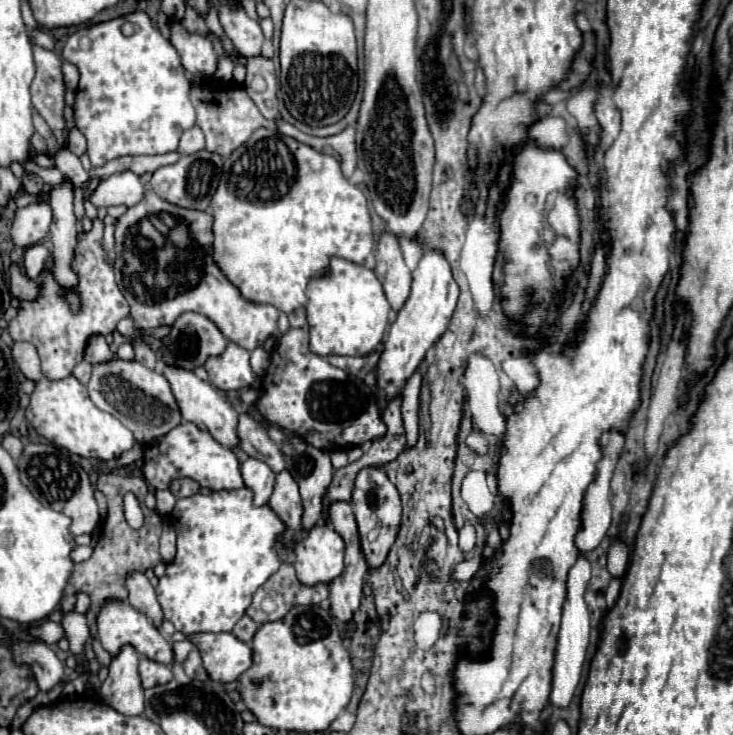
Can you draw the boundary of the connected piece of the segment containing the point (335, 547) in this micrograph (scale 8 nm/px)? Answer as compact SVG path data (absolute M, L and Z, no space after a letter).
M318 523L306 533L306 537L296 541L294 557L296 557L296 561L294 561L296 575L304 585L330 583L344 571L344 541L330 525Z

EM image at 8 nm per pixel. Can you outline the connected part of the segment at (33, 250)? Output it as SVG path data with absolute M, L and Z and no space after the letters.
M34 245L34 247L28 247L26 253L24 253L24 269L26 269L26 275L36 279L40 275L40 271L44 269L44 261L50 257L50 249L48 247L42 247L42 245Z

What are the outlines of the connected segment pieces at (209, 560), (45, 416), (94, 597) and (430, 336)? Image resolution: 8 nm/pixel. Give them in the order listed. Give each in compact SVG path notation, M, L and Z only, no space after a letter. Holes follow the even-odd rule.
M246 487L178 499L170 521L176 529L178 551L156 587L164 617L184 635L232 631L254 591L292 553L292 547L278 543L284 523L268 505L252 507L252 491Z
M16 341L12 347L12 355L20 367L20 371L36 381L36 389L30 397L30 405L26 407L26 419L36 429L38 435L48 439L50 443L68 449L70 453L82 455L82 457L96 457L96 459L114 459L120 457L122 451L128 451L136 441L134 435L114 417L106 411L100 411L92 399L88 397L88 391L78 383L76 377L66 377L60 381L50 381L40 371L40 357L32 343Z
M106 473L100 475L96 481L96 487L106 495L108 501L108 515L104 521L102 537L98 539L94 553L88 561L76 563L72 571L72 581L66 587L66 591L86 591L90 595L90 609L86 617L96 617L100 611L100 605L106 599L126 599L128 589L126 589L126 577L132 571L144 573L150 567L156 567L160 563L160 551L158 551L158 539L162 533L162 517L156 511L150 511L144 505L144 497L148 495L148 485L144 479L134 477L134 475L116 475L116 473ZM134 493L140 501L140 507L144 511L144 525L136 531L132 529L126 519L124 519L124 495Z
M428 251L422 255L418 267L412 273L412 287L398 319L390 327L384 351L376 367L376 387L386 393L386 401L400 395L406 381L412 377L416 367L422 363L426 351L434 345L438 337L448 329L450 317L458 301L458 285L452 279L450 265L440 251Z

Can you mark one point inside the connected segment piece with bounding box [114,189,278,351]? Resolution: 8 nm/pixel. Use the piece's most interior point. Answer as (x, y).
(164, 262)

